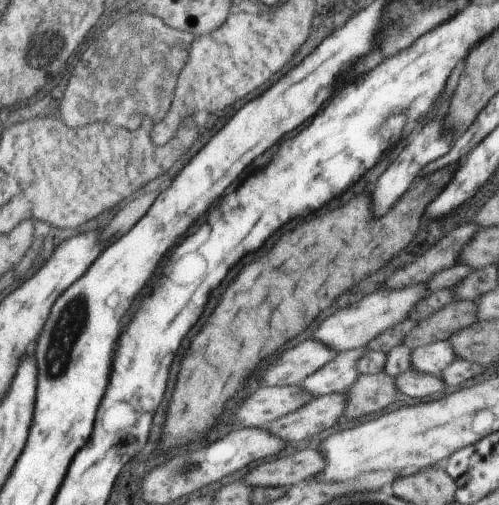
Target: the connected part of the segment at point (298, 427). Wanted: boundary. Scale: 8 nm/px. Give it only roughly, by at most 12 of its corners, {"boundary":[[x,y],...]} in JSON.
{"boundary":[[344,393],[314,397],[266,429],[287,444],[313,440],[345,414]]}

